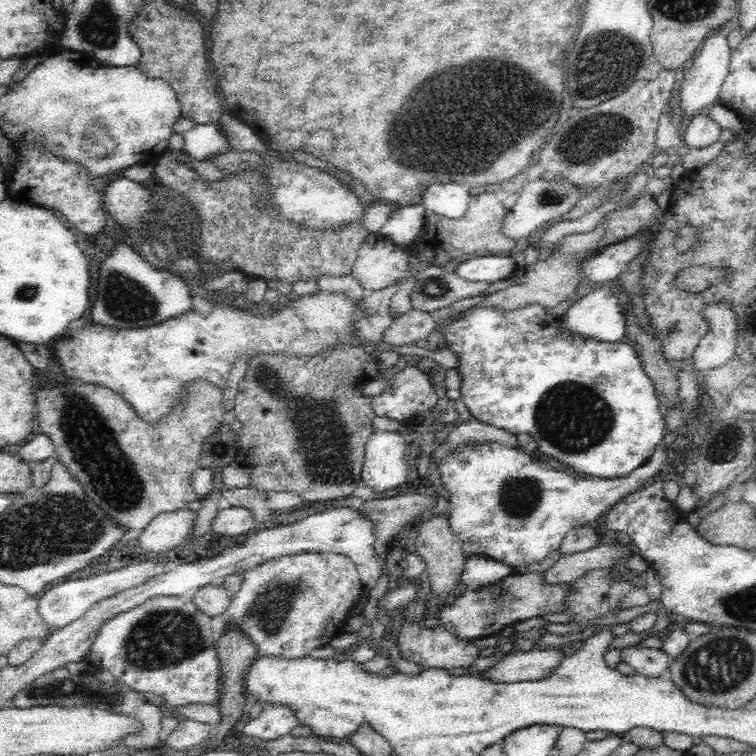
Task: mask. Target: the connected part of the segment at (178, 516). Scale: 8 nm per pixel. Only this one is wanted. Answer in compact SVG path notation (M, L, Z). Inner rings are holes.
M188 508L155 516L138 535L142 552L173 552L190 532L194 513Z

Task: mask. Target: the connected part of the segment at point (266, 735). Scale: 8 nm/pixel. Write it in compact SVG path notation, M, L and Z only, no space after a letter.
M264 702L262 712L245 725L244 736L263 743L291 734L299 726L299 718L289 704Z

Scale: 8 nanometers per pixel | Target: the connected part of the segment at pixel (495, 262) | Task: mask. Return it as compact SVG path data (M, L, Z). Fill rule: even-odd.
M509 252L502 256L484 256L468 260L458 266L456 273L468 282L490 285L512 278L518 266L513 253Z

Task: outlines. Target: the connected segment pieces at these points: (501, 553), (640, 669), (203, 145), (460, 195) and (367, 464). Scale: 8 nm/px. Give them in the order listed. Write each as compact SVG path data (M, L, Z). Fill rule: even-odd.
M464 440L448 448L444 458L438 462L440 486L448 494L449 500L440 499L439 509L446 518L450 533L460 541L464 557L484 557L496 562L512 566L526 566L532 562L542 562L545 556L560 549L563 538L573 528L587 525L606 514L623 497L644 487L650 479L659 473L667 453L671 450L663 442L656 446L649 461L636 468L628 476L612 480L577 478L563 471L556 471L542 464L533 455L522 451L517 446L508 446L495 440L479 442L479 440Z
M626 646L620 648L621 662L629 664L637 674L659 676L669 663L669 657L661 649Z
M197 123L192 130L188 130L183 136L185 139L183 149L190 157L197 160L214 157L230 148L217 124Z
M436 182L428 186L422 203L426 211L454 219L460 218L466 212L470 197L469 190L458 184Z
M374 431L365 446L360 478L374 492L388 492L408 478L404 451L408 442L398 432Z

